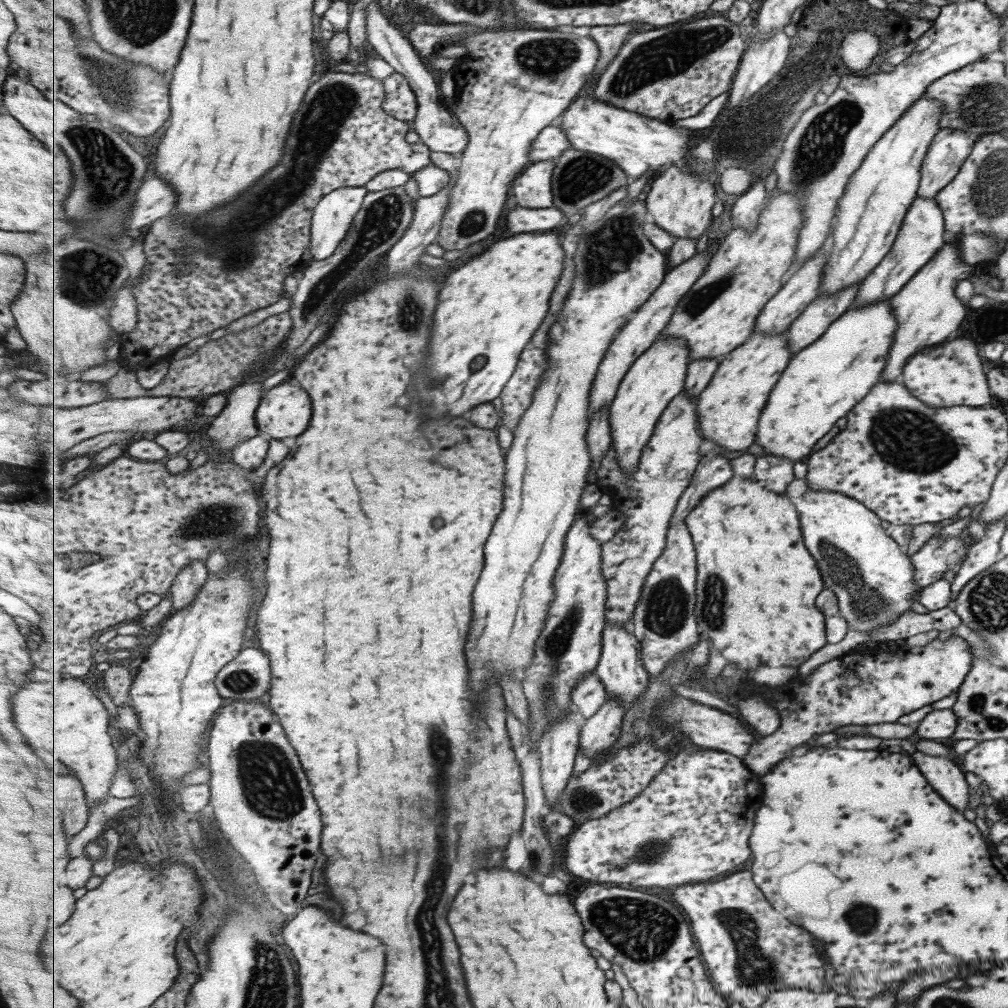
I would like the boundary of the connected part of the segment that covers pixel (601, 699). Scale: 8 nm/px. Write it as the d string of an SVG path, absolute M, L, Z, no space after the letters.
M595 672L583 678L583 681L575 686L574 708L585 718L591 718L597 710L601 710L601 706L607 702L607 698L607 688Z

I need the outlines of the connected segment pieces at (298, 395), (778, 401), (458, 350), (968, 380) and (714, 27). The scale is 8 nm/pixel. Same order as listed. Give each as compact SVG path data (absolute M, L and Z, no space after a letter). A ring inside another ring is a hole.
M283 382L263 396L257 418L260 433L270 439L297 438L311 424L311 396L303 388Z
M889 299L865 304L859 308L848 308L837 321L831 322L821 337L811 342L811 346L800 350L799 354L794 354L786 372L775 385L770 400L763 409L763 416L759 419L756 444L765 450L765 455L789 458L793 462L806 461L812 453L814 442L831 429L836 420L845 417L866 397L879 381L881 371L885 368L895 331L895 318L892 316Z
M559 230L551 232L535 232L535 234L519 234L507 240L501 240L493 244L485 254L473 258L469 266L465 264L461 270L453 272L451 276L443 277L444 286L437 296L437 308L435 308L435 330L431 330L431 354L427 356L427 376L431 380L441 380L441 384L447 386L447 392L451 392L453 398L453 410L451 416L463 416L469 410L493 402L501 397L501 392L514 376L521 360L521 352L533 338L533 334L539 330L541 322L545 320L549 312L549 298L561 278L561 272L565 267L565 252L563 252L563 236ZM461 378L465 386L473 386L473 392L461 392L461 394L477 394L477 396L455 396L455 380Z
M953 337L947 338L951 342L939 342L933 348L927 348L919 354L915 354L913 358L909 358L909 362L903 366L903 382L905 388L909 392L913 392L913 396L923 402L925 406L931 404L933 408L945 408L945 406L989 406L992 394L987 388L985 382L985 374L983 374L983 364L979 360L979 356L975 354L975 346L969 340L953 340Z
M722 16L681 21L670 26L634 33L625 41L619 55L601 75L592 94L601 102L609 102L611 106L657 118L669 124L685 120L697 116L719 94L730 92L745 50L748 50L747 42L741 38L737 23Z

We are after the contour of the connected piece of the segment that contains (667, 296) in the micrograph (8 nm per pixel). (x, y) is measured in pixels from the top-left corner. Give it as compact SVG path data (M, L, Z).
M706 249L702 250L701 253L697 253L694 258L686 260L678 268L670 270L663 285L659 286L659 289L647 301L647 304L639 309L622 332L619 332L614 344L611 344L611 348L607 351L606 360L603 360L602 368L599 369L598 380L595 381L593 387L593 394L590 394L592 417L595 412L601 412L605 406L610 406L615 400L621 382L623 382L631 366L635 364L635 360L639 356L643 356L653 346L653 343L658 340L659 333L669 325L672 315L677 310L679 301L690 293L697 280L706 272L710 260L713 258L713 255L709 256L707 252Z

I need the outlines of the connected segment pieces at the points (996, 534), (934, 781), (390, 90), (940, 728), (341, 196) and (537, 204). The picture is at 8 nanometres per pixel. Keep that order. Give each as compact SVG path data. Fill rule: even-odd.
M1007 518L995 520L991 524L984 526L984 536L969 545L969 550L965 553L965 559L957 568L953 576L953 582L950 584L951 599L947 607L954 604L954 599L966 582L969 582L973 576L985 570L997 560L999 540L1003 535L1003 530L1007 524Z
M916 751L910 757L919 773L944 802L955 807L957 812L967 808L969 786L965 782L963 770L954 760Z
M394 71L383 80L383 84L385 84L387 92L387 100L383 101L385 112L399 120L415 122L419 102L406 75Z
M933 709L927 713L917 725L915 732L920 739L935 741L947 740L954 736L957 717L951 709Z
M345 186L327 194L318 202L312 218L312 262L334 255L345 235L350 232L367 194L366 186Z
M532 163L514 182L512 192L523 208L551 208L553 204L555 163Z

